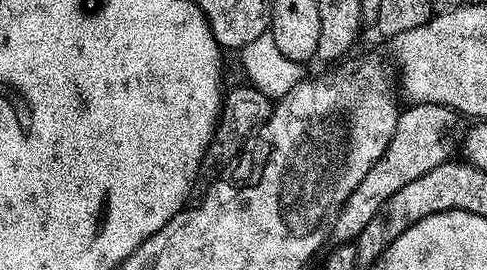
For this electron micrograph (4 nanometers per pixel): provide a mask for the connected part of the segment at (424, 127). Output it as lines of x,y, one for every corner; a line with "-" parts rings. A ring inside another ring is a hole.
418,102
409,107
409,110
407,107
401,111
394,136
386,152
378,160
378,164
374,164
374,168
366,172
362,184
358,184
354,192
350,192
350,200
346,200
332,229
332,238
337,243
352,242
360,235
362,228
366,228
370,216
374,216
374,212
378,212
378,208
382,208
382,204
386,204
386,200
390,200
390,196
398,192
398,188
418,180
418,176
426,176
430,168
438,168
438,164
447,162
453,157
452,138
448,135
448,130
456,126
458,121
456,111
451,110
449,106
433,102

